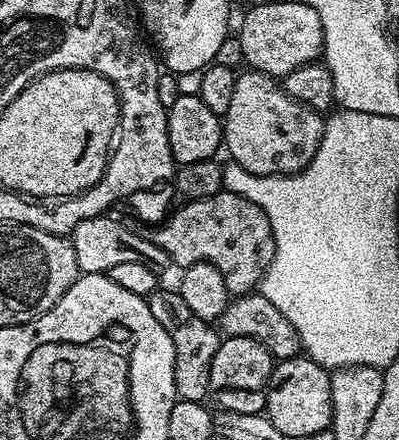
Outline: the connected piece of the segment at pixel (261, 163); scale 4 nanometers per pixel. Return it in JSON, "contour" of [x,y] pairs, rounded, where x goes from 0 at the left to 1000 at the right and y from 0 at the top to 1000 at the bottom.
{"contour":[[[624,155],[594,168],[589,182],[589,209],[579,218],[579,239],[571,241],[569,255],[559,261],[559,332],[569,343],[571,357],[586,368],[596,368],[609,382],[619,382],[619,391],[632,395],[657,395],[659,400],[679,400],[682,395],[744,395],[759,382],[769,382],[769,373],[779,373],[779,364],[789,355],[789,345],[799,336],[799,327],[810,318],[810,300],[815,298],[815,268],[792,250],[782,250],[777,241],[762,241],[749,227],[739,227],[729,218],[719,218],[719,209],[702,191],[697,180],[682,177],[677,168],[662,168],[647,159]]]}

